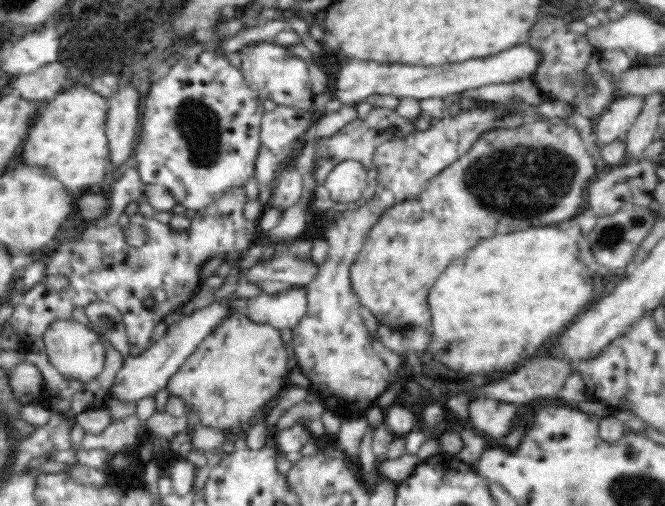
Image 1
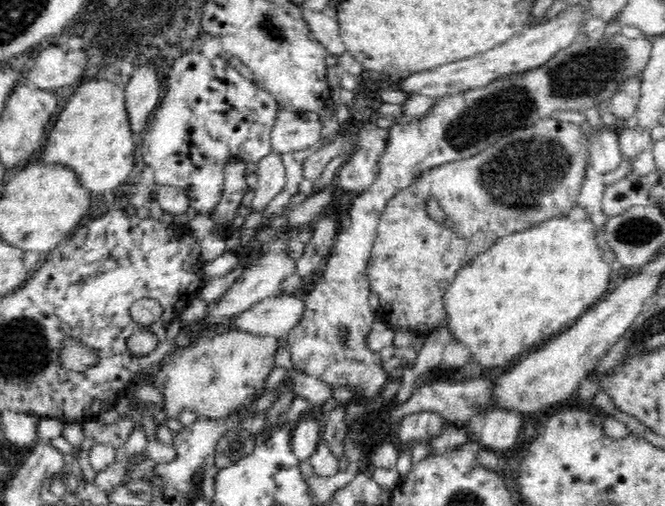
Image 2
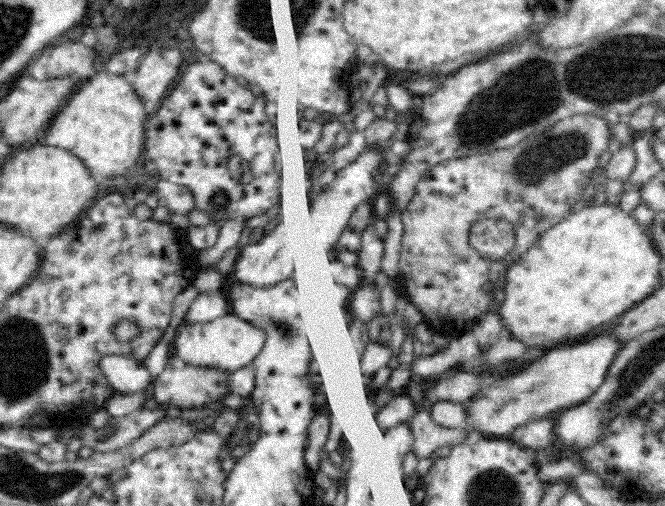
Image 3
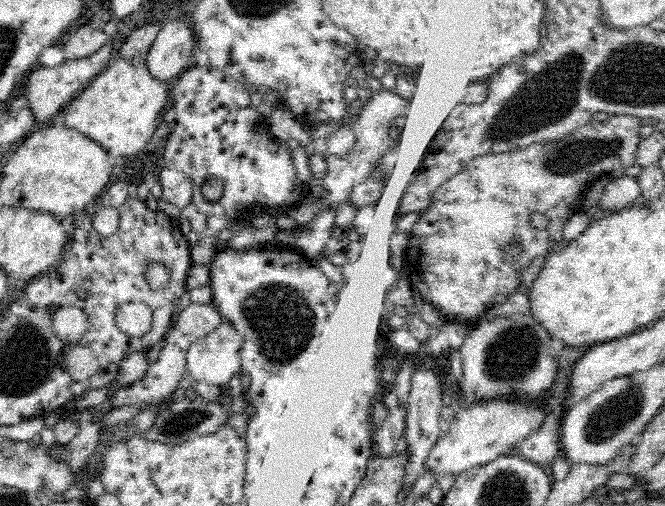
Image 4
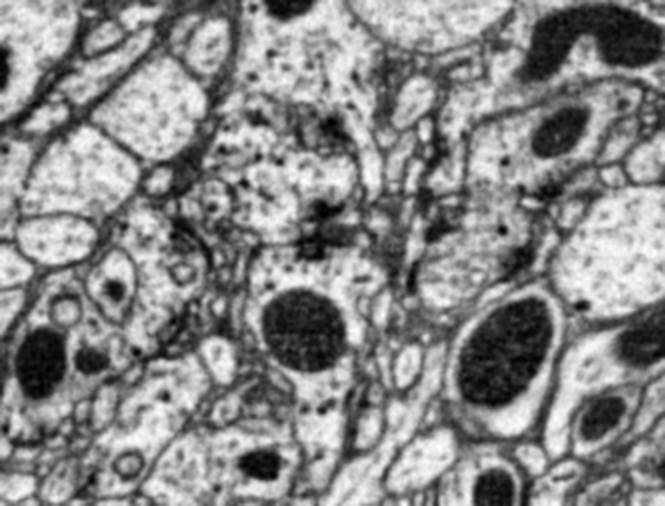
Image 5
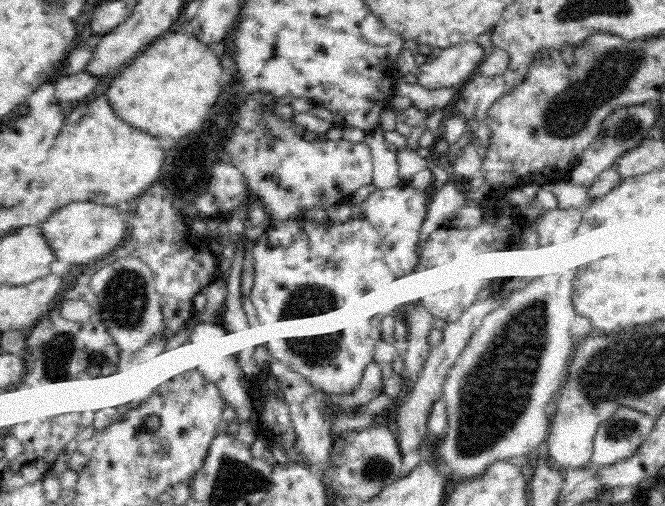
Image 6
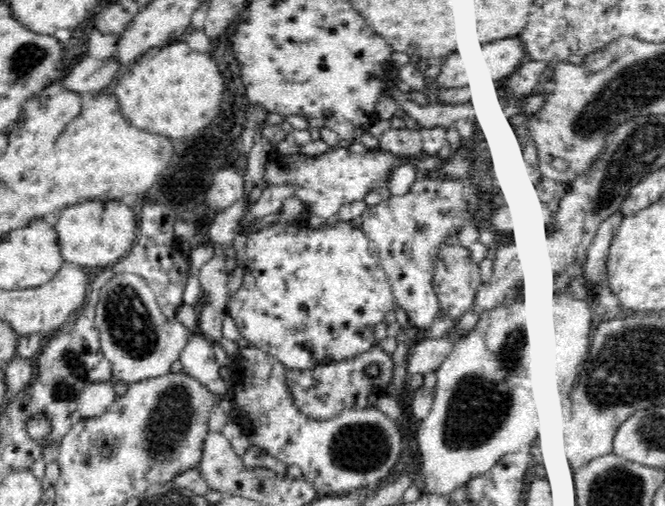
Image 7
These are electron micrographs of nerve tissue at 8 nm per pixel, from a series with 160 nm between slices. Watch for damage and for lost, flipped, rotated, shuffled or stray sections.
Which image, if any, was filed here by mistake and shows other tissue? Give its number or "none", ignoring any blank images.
none

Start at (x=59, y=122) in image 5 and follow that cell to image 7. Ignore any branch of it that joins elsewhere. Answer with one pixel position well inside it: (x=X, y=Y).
(x=90, y=76)

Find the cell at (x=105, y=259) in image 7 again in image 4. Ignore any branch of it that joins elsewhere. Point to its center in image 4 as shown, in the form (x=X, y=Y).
(x=23, y=243)

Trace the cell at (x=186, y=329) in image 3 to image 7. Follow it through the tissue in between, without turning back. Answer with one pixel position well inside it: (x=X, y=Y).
(x=197, y=359)

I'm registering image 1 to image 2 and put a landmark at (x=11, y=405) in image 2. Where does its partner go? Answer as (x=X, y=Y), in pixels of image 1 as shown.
(x=15, y=406)

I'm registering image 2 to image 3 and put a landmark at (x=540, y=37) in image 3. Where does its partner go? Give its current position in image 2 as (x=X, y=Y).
(x=529, y=37)

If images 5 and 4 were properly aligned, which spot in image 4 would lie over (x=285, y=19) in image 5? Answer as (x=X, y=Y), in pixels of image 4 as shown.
(x=261, y=9)

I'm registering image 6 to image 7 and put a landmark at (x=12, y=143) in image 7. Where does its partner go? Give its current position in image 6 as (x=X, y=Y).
(x=25, y=137)

